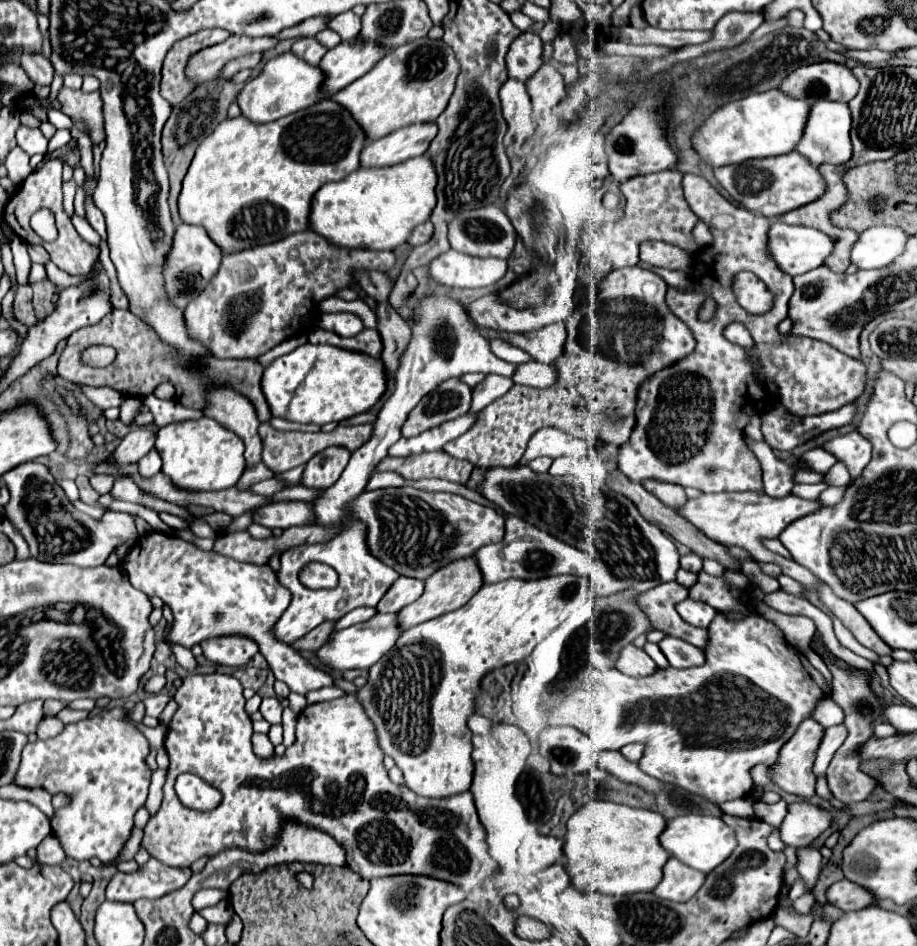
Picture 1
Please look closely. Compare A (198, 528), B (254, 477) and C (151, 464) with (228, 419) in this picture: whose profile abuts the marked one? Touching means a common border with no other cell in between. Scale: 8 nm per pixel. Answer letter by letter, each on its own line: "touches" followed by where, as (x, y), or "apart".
A: apart
B: touches (253, 465)
C: apart

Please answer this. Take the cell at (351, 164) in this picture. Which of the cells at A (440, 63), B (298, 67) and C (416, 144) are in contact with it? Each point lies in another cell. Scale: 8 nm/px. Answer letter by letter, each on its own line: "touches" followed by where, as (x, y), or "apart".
A: touches (352, 117)
B: touches (280, 117)
C: touches (360, 155)

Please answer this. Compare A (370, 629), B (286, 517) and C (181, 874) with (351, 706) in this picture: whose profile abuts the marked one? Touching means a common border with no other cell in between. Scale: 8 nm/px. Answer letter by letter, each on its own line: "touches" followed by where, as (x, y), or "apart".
A: apart
B: apart
C: touches (167, 863)

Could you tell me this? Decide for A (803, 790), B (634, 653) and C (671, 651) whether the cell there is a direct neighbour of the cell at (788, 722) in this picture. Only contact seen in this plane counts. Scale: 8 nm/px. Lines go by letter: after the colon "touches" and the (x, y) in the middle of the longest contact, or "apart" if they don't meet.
A: touches (786, 741)
B: touches (642, 676)
C: touches (693, 666)

